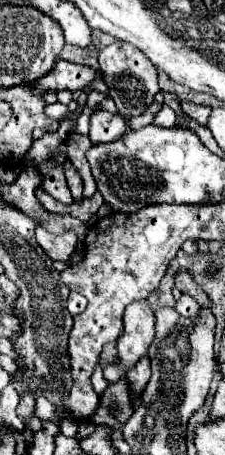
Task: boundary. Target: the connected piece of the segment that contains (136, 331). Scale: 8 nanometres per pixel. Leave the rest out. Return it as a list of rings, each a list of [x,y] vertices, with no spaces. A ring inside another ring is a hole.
[[[134,301],[126,307],[124,313],[124,331],[116,343],[118,359],[112,365],[104,367],[104,379],[114,385],[118,383],[128,369],[132,369],[138,359],[148,353],[148,347],[154,339],[154,311],[148,301]]]

